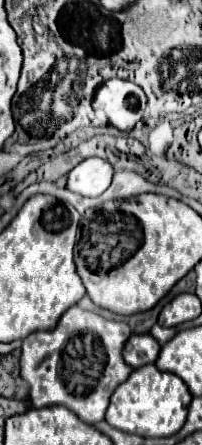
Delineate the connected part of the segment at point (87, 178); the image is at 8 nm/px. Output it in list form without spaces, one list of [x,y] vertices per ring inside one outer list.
[[[91,157],[81,161],[69,173],[67,189],[83,197],[97,197],[111,185],[111,177],[113,177],[113,165],[105,159]]]

